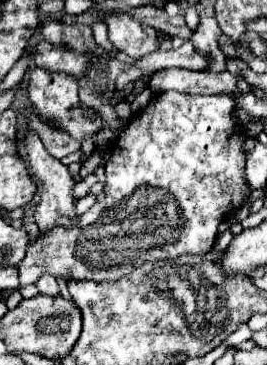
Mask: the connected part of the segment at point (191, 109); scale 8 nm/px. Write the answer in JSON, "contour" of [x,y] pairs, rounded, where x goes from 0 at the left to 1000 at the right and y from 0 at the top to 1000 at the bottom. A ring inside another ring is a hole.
{"contour":[[[629,247],[614,258],[592,258],[584,268],[562,274],[562,285],[509,312],[472,356],[457,362],[457,373],[427,389],[427,411],[404,427],[397,444],[397,510],[390,526],[367,537],[360,559],[292,597],[292,619],[240,630],[240,625],[210,625],[180,641],[165,641],[157,658],[135,658],[127,668],[105,668],[105,690],[90,701],[90,712],[60,729],[67,740],[67,762],[75,762],[75,784],[97,778],[127,778],[157,751],[195,751],[195,756],[240,756],[240,762],[277,762],[277,767],[449,767],[449,756],[479,756],[479,745],[509,740],[524,723],[539,718],[577,718],[577,712],[629,712],[629,707],[659,707],[674,696],[772,696],[816,647],[816,614],[854,597],[876,575],[891,575],[921,537],[936,532],[936,515],[921,510],[921,482],[914,482],[914,449],[921,449],[921,422],[914,422],[914,367],[906,351],[891,345],[891,334],[876,329],[876,268],[869,263],[719,263],[719,258],[682,258],[682,252],[652,252]]]}

